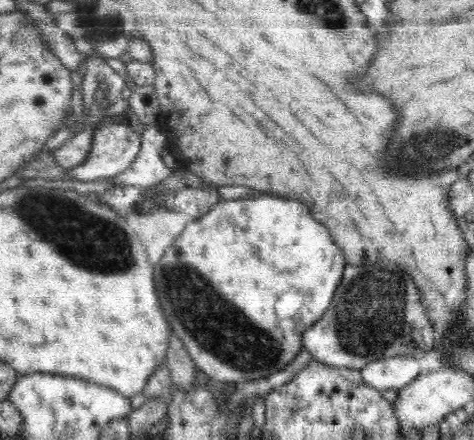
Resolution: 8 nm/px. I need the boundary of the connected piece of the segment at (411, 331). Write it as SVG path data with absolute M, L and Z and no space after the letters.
M394 261L348 267L332 309L303 333L302 341L313 359L340 368L361 370L368 362L389 357L428 357L438 337L420 297L416 283Z

